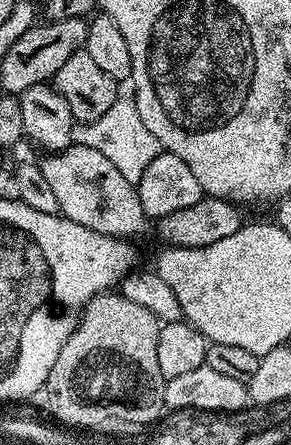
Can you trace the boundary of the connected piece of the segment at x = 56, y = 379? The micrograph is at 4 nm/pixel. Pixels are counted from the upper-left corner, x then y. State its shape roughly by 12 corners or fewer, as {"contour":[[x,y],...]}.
{"contour":[[84,306],[35,400],[59,424],[161,420],[161,322]]}

